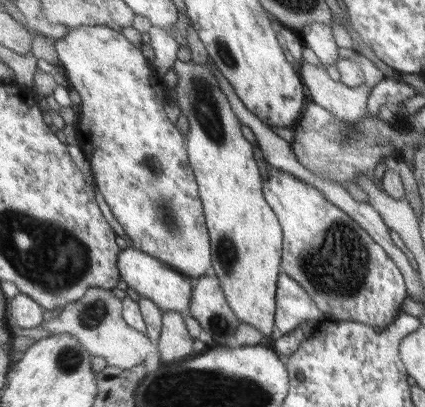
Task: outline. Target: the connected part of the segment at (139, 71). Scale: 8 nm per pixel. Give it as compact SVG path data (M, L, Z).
M108 26L75 27L53 40L52 46L67 82L82 100L75 126L77 145L90 164L96 186L111 214L124 230L128 245L164 261L170 269L192 280L203 277L211 268L210 238L203 224L195 178L185 156L186 142L165 118L165 100L153 100L157 98L157 90L153 90L153 74L145 58L123 35Z

